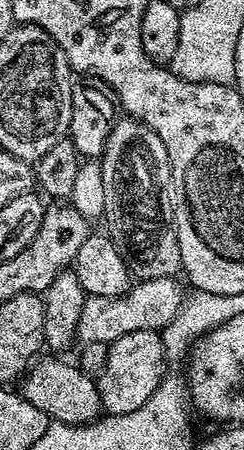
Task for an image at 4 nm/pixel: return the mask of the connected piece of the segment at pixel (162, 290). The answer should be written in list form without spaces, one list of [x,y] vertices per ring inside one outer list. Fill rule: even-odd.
[[[175,277],[149,279],[132,284],[126,293],[116,297],[88,297],[81,307],[78,340],[83,343],[105,343],[121,339],[121,335],[129,335],[129,331],[162,331],[183,307],[185,292],[178,285]]]

